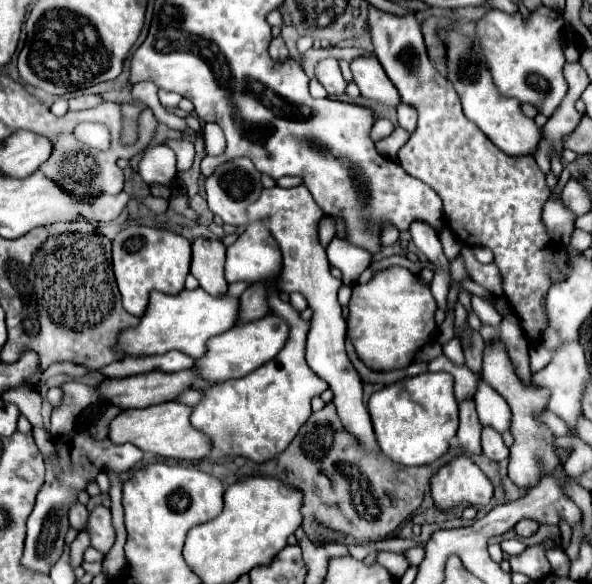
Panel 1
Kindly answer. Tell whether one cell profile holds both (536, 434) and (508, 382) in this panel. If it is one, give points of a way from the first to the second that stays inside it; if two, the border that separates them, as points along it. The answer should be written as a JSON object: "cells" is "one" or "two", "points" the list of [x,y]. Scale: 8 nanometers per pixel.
{"cells":"one","points":[[520,409]]}

